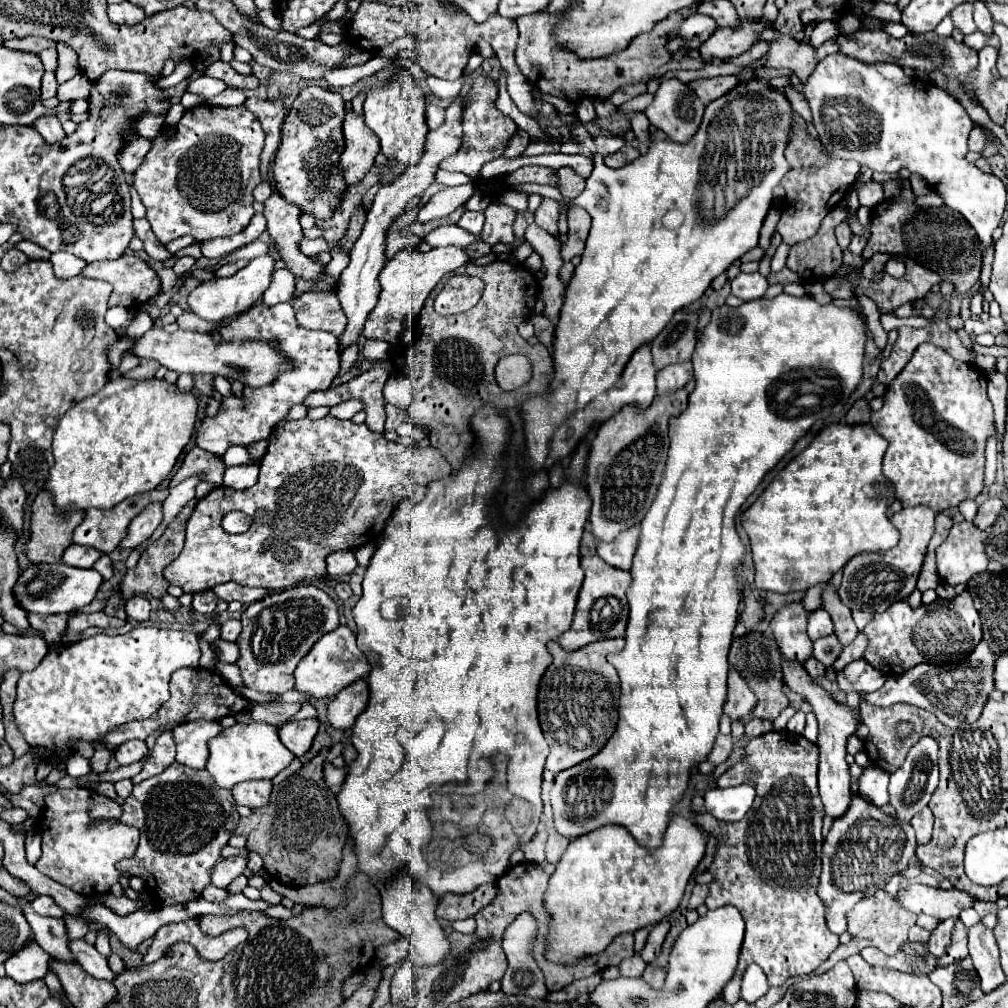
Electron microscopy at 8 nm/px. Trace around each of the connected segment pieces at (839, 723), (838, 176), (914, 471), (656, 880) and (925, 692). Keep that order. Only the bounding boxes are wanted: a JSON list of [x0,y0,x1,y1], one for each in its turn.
[[781,659,859,817],[777,125,859,245],[871,343,995,513],[545,815,707,963],[867,641,997,729]]

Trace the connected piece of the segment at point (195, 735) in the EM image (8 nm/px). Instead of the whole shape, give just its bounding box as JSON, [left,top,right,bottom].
[173,721,223,769]

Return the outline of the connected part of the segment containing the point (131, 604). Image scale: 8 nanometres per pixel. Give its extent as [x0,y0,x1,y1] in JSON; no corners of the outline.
[125,595,151,623]

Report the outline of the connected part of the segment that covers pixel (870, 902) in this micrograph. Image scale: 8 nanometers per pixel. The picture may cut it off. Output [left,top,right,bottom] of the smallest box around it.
[847,893,915,955]

